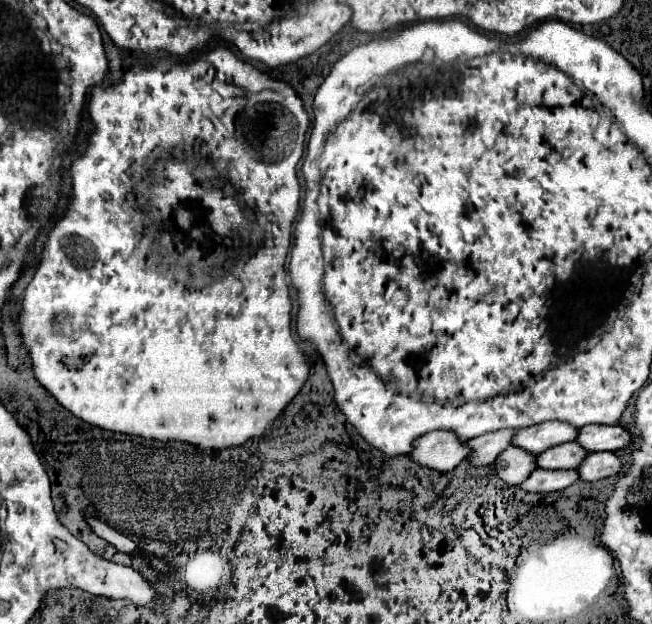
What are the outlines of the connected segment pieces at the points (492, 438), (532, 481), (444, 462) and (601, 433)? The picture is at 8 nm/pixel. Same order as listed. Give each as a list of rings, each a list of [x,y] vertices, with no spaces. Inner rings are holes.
[[[501,430],[501,432],[489,432],[483,436],[477,436],[469,442],[469,446],[473,448],[471,452],[471,462],[485,466],[485,464],[493,464],[497,460],[497,456],[511,446],[513,436],[517,434],[517,430]]]
[[[537,468],[529,480],[521,484],[527,492],[555,492],[571,486],[573,482],[579,480],[577,470],[543,470]]]
[[[437,430],[417,440],[411,458],[421,466],[447,472],[461,464],[469,456],[469,452],[471,448],[467,446],[467,440],[457,438],[449,430]]]
[[[583,426],[579,428],[577,442],[587,452],[615,452],[631,444],[631,434],[623,426]]]

